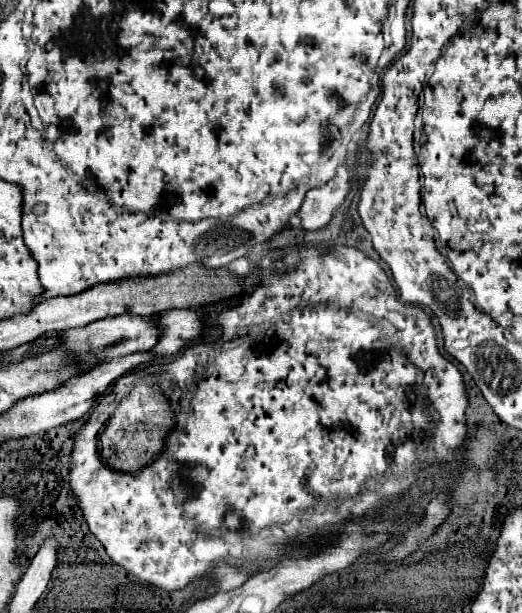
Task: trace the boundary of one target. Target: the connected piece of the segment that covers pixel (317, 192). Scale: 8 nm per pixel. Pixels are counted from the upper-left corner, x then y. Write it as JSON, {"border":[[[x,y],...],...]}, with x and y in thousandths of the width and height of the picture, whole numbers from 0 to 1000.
{"border":[[[649,274],[646,287],[615,307],[600,307],[584,316],[584,326],[569,346],[584,375],[615,375],[638,356],[638,346],[657,333],[672,310],[672,277]]]}

